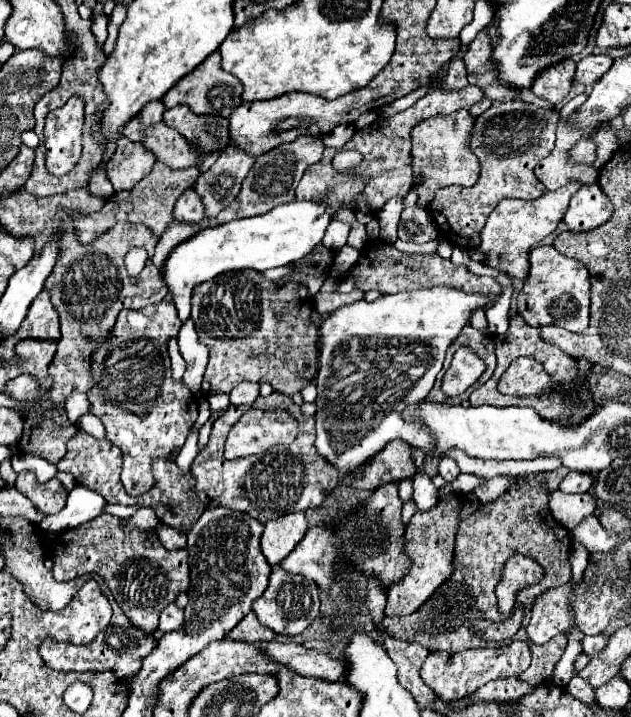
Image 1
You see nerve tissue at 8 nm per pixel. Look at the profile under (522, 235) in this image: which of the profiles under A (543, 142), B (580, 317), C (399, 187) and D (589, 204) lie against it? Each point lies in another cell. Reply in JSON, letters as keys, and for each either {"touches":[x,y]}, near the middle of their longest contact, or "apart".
{"A":{"touches":[497,205]},"B":{"touches":[528,260]},"C":"apart","D":{"touches":[569,202]}}

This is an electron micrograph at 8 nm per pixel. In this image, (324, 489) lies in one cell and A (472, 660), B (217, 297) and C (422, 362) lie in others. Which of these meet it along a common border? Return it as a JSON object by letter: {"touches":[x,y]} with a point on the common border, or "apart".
{"A":"apart","B":{"touches":[283,393]},"C":{"touches":[321,455]}}

